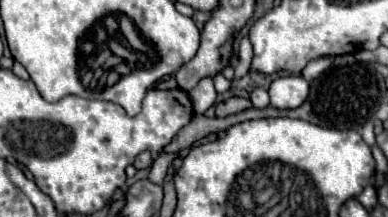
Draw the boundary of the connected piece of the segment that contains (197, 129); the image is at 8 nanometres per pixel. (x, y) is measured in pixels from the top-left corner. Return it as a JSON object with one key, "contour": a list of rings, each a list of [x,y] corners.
{"contour":[[[268,107],[268,109],[246,109],[246,111],[240,111],[236,115],[230,115],[230,117],[224,117],[224,119],[208,119],[204,115],[196,115],[186,127],[182,127],[178,131],[178,135],[174,137],[174,141],[170,141],[170,145],[166,145],[166,149],[160,151],[162,153],[178,153],[186,147],[190,147],[192,143],[200,141],[202,137],[210,135],[210,133],[218,133],[218,131],[226,131],[230,129],[232,125],[236,123],[242,123],[242,121],[250,121],[250,119],[260,119],[260,117],[276,117],[276,109]]]}

